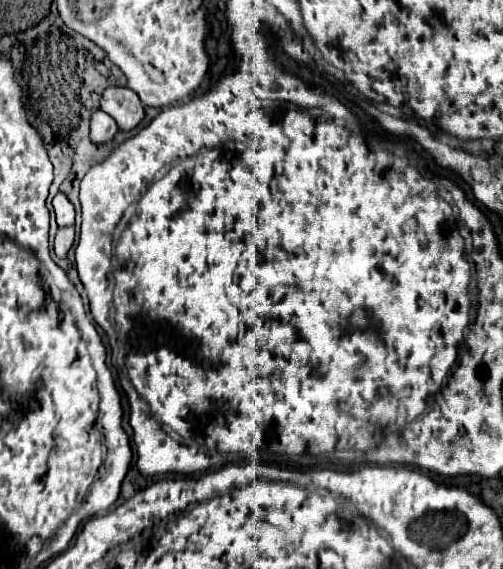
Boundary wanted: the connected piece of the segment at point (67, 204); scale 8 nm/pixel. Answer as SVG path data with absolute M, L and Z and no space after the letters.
M58 192L52 200L54 212L56 212L56 222L58 226L74 226L74 204L66 198L66 194Z

